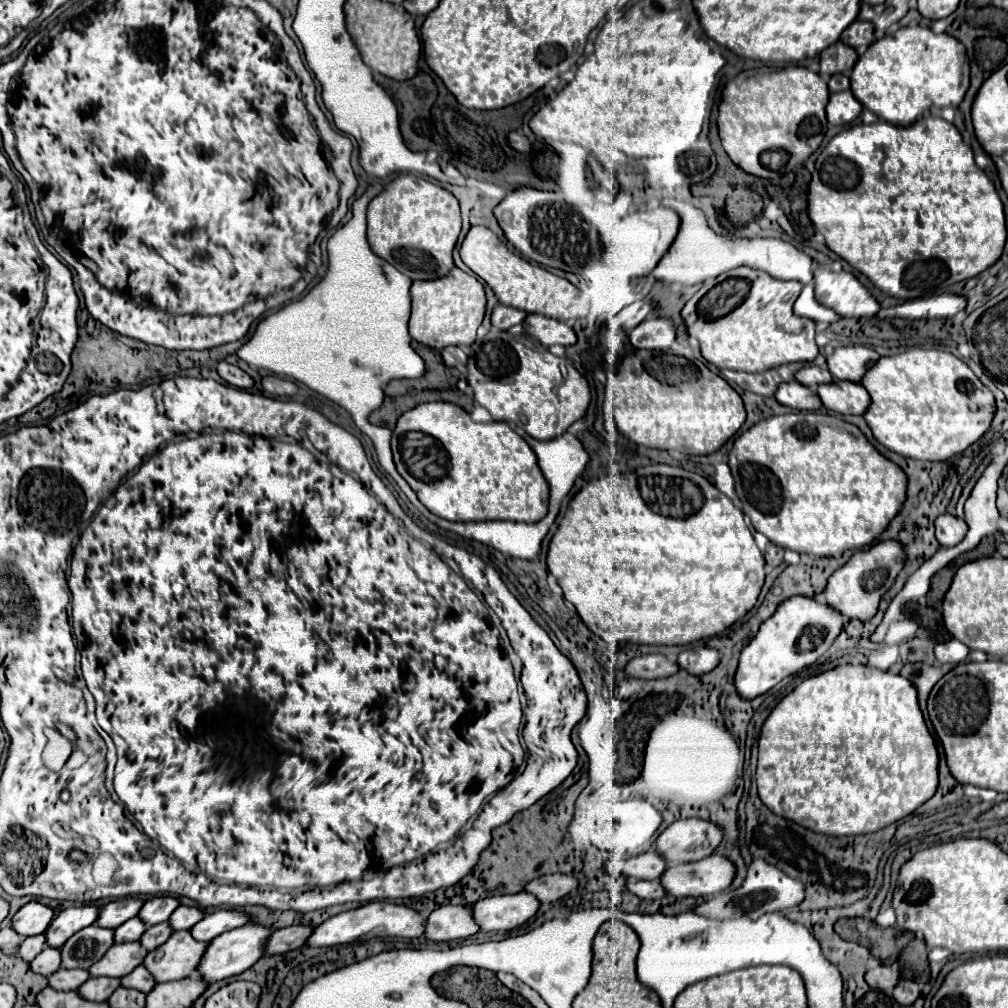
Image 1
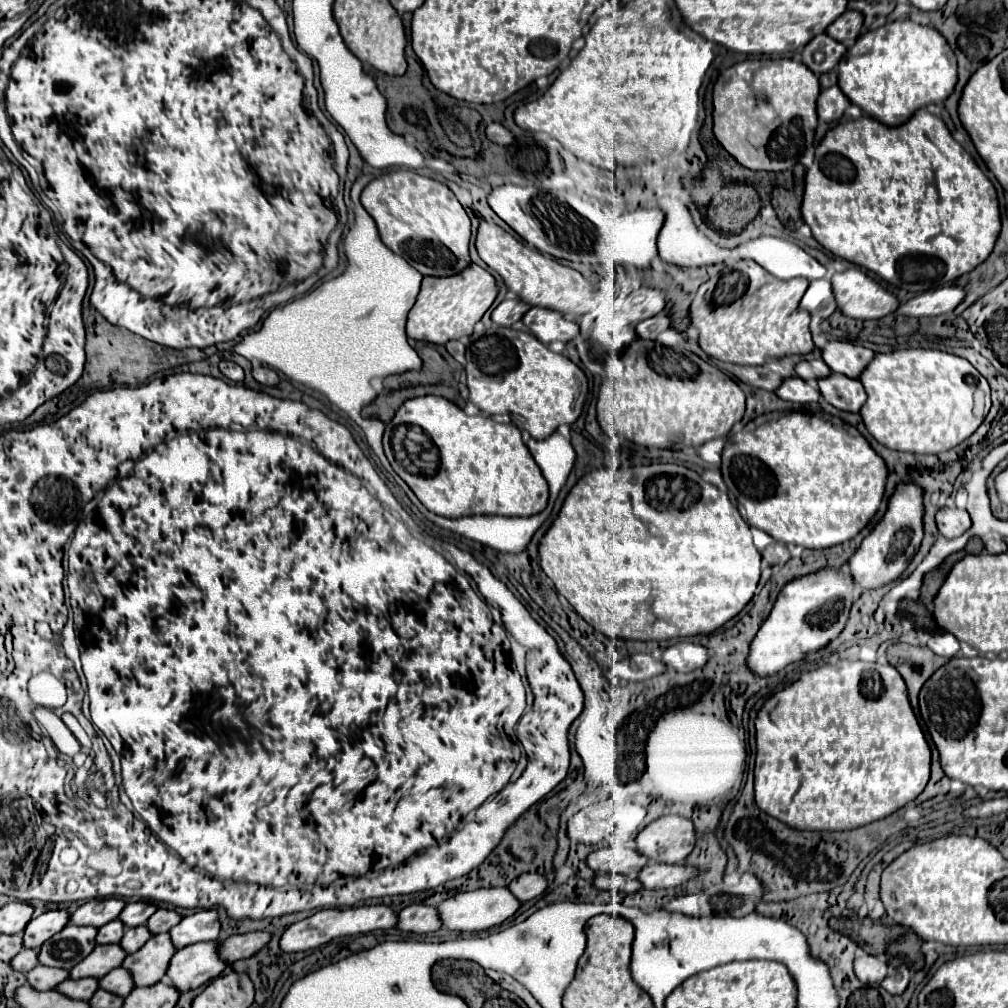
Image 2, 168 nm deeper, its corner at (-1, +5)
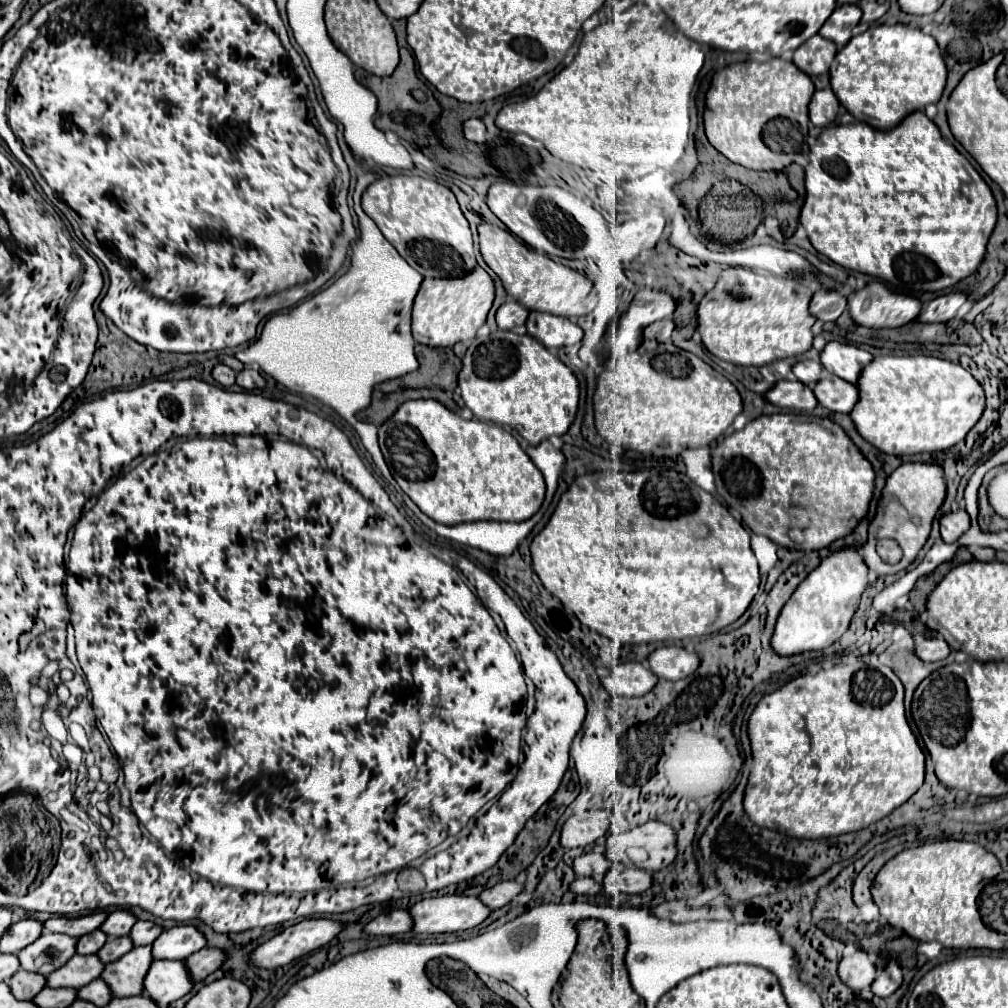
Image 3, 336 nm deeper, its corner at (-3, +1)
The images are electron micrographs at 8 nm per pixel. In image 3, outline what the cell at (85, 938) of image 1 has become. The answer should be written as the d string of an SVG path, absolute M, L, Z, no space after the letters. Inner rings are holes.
M43 933L39 939L35 939L35 943L23 947L17 953L17 959L21 969L49 975L51 971L67 963L71 955L75 955L75 943L77 939L71 939L69 935Z

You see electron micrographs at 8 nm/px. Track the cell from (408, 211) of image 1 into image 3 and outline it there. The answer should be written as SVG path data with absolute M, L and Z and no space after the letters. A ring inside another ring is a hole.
M385 175L367 187L361 205L399 255L423 277L463 277L477 265L469 223L445 185L425 177Z

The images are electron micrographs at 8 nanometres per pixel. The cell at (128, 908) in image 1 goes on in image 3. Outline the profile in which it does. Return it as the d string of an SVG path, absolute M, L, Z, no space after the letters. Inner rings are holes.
M95 911L91 915L81 917L51 917L43 923L43 931L51 933L67 933L69 937L83 937L89 931L99 929L99 923L107 917L105 911Z

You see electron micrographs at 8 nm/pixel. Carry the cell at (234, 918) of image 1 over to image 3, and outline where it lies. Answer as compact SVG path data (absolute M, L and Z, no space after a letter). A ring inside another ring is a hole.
M177 925L159 935L151 945L153 959L187 959L187 955L205 947L205 937L191 925Z

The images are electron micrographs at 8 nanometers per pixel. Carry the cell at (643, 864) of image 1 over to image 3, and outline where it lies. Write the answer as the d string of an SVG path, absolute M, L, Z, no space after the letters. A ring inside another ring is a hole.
M585 853L579 855L573 861L573 871L575 875L583 875L583 877L593 877L593 879L603 879L603 875L611 869L611 863L607 863L607 857L601 853Z

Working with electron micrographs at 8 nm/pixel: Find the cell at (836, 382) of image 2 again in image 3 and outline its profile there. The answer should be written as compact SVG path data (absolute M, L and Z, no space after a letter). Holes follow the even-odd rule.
M823 375L813 393L819 405L837 413L849 413L857 403L857 387L835 375Z

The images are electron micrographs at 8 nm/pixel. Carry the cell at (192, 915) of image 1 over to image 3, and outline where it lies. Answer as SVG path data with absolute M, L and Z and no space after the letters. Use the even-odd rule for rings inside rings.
M137 921L131 931L129 931L129 937L131 937L131 943L135 947L139 945L151 945L159 935L161 935L161 927L151 923L151 921Z

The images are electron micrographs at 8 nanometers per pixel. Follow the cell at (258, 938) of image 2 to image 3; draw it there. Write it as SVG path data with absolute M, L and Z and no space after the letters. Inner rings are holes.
M205 947L201 951L195 951L195 955L189 955L185 959L185 969L189 973L189 979L193 983L203 981L209 973L217 971L223 963L225 955L221 949L213 949L213 947Z

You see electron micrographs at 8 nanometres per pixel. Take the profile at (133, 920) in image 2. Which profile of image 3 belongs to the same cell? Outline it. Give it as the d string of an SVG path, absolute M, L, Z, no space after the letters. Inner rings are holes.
M113 911L107 915L105 923L99 927L109 937L123 937L133 927L137 919L129 911Z

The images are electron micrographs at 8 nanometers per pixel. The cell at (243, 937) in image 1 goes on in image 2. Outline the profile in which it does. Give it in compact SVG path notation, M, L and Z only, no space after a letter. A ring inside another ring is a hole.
M215 939L213 943L193 943L179 949L177 955L173 955L167 979L171 979L181 993L185 993L219 977L225 967L229 967L229 963L217 951L221 941L223 939Z

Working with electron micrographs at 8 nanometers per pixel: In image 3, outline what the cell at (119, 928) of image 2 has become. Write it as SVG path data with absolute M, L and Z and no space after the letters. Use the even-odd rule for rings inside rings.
M95 929L79 939L79 943L75 945L75 951L79 955L93 955L95 951L99 951L99 947L103 947L105 939L107 939L107 935L103 935L99 929Z

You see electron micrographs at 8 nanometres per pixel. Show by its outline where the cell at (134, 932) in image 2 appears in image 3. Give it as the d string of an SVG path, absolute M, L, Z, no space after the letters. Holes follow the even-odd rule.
M127 935L125 937L115 937L115 939L105 941L105 945L97 951L97 957L99 957L101 963L111 963L111 961L123 957L131 949L133 949L131 939L127 939Z

